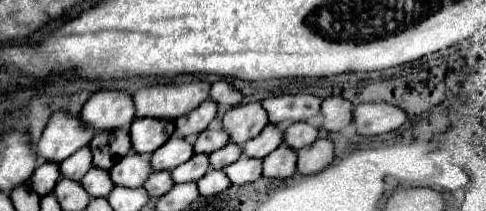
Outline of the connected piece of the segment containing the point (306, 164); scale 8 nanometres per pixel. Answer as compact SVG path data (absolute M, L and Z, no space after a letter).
M316 139L312 145L298 149L298 171L312 175L322 171L334 159L334 143L330 139Z

